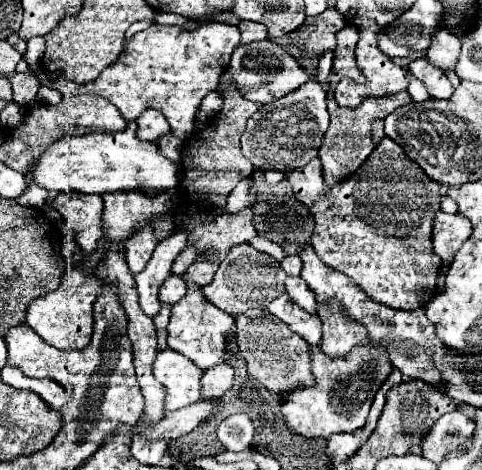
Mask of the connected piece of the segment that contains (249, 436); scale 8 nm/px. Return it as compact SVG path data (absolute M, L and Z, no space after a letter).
M247 414L227 416L217 428L217 440L231 452L249 450L253 440L253 422Z

